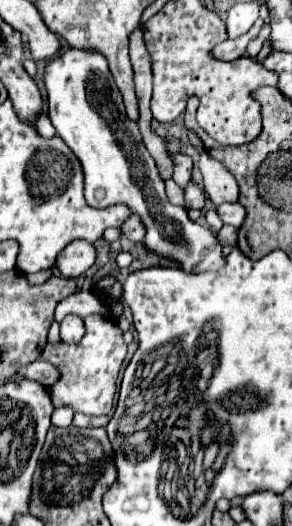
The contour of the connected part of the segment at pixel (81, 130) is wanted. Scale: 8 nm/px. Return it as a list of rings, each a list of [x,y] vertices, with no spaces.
[[[65,50],[45,68],[49,118],[63,142],[79,158],[85,176],[85,200],[93,208],[125,204],[145,226],[143,246],[179,264],[185,272],[209,272],[225,266],[223,246],[207,226],[191,222],[187,210],[173,206],[165,196],[163,178],[147,152],[137,122],[129,120],[121,92],[99,52]]]

